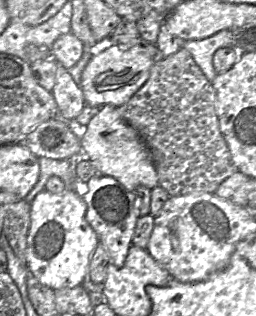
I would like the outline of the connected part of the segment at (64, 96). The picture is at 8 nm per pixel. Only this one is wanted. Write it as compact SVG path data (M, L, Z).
M59 63L52 95L57 105L58 114L65 121L75 124L74 120L86 103L80 86L75 83L68 70Z

